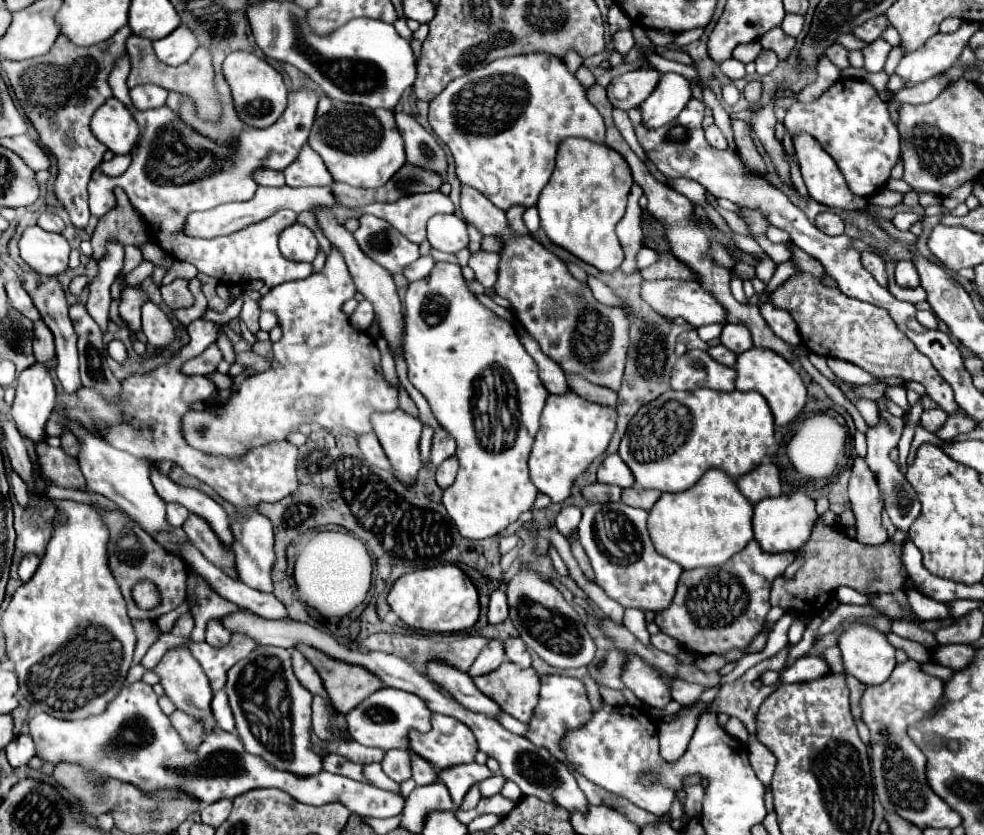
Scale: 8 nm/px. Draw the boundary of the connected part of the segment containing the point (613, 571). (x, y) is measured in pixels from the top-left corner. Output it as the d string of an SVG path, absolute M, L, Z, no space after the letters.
M587 503L577 527L579 541L595 571L595 583L623 607L661 611L671 605L681 565L659 555L647 529L649 513L625 503Z

